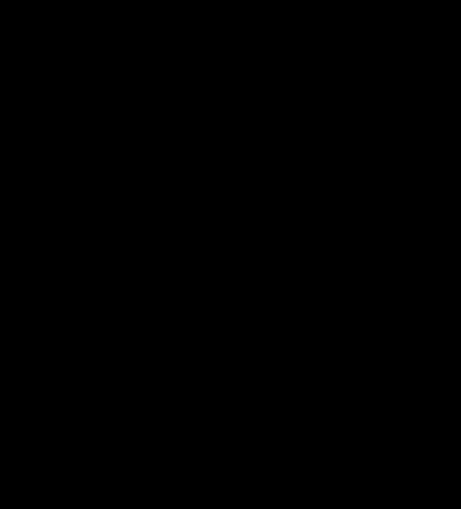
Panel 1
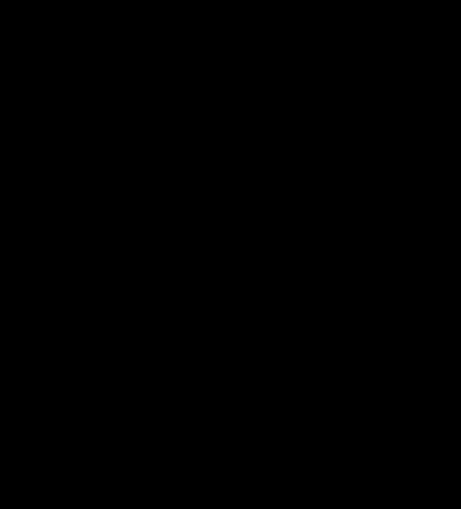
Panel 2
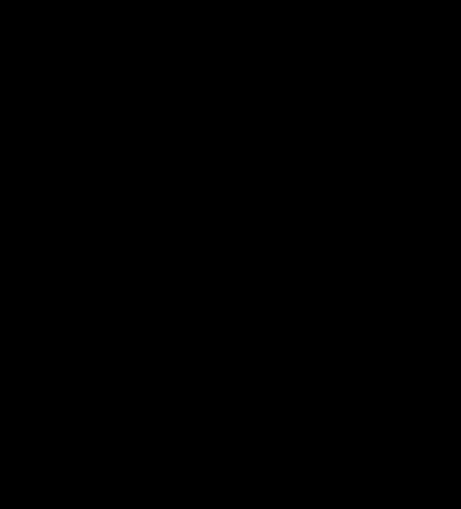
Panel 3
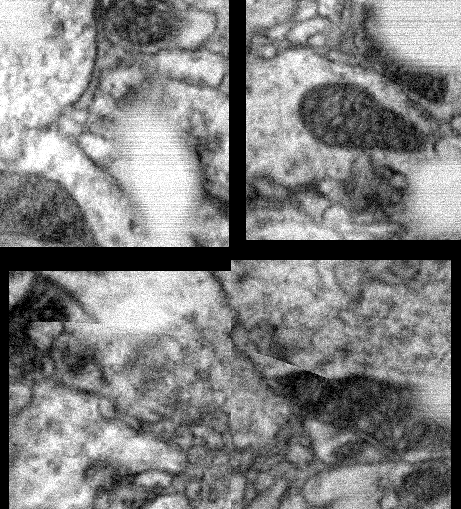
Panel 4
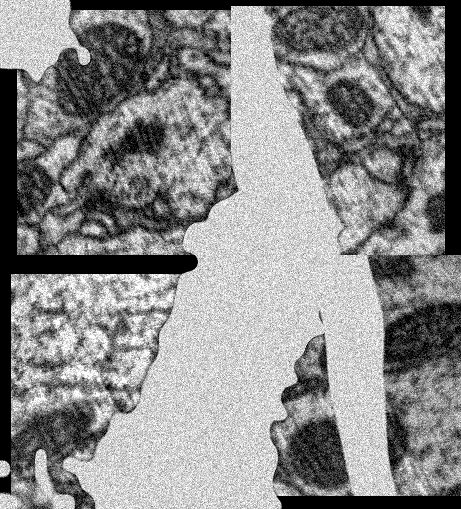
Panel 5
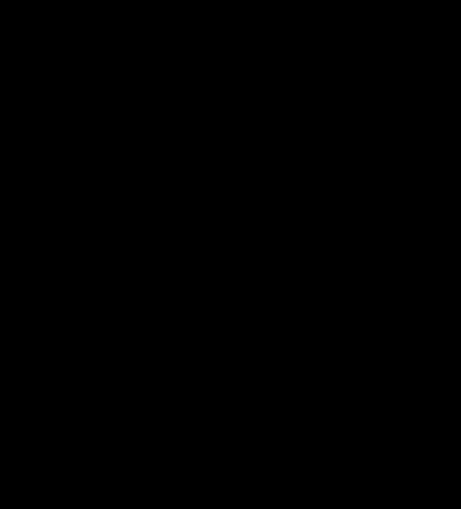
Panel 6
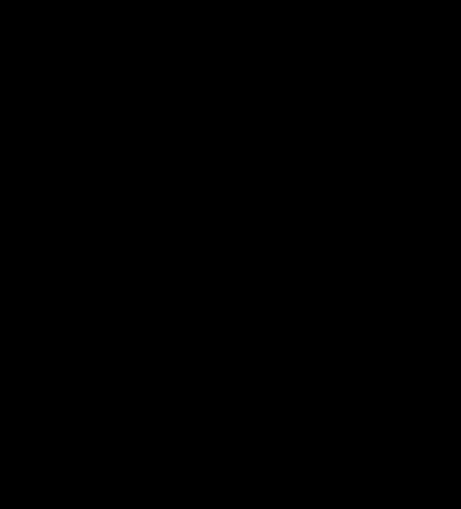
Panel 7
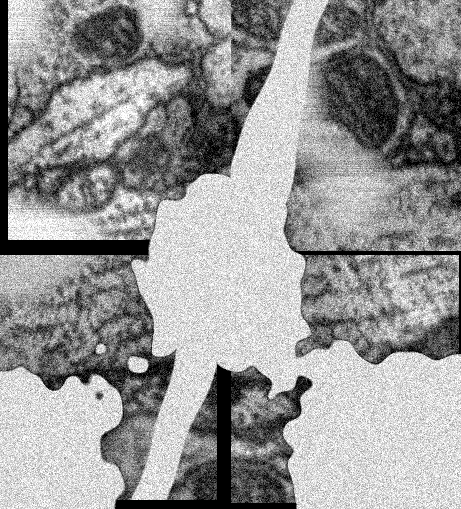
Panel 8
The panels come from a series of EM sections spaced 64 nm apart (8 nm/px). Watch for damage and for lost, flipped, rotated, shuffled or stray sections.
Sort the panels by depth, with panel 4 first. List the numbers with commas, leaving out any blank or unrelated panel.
4, 5, 8

